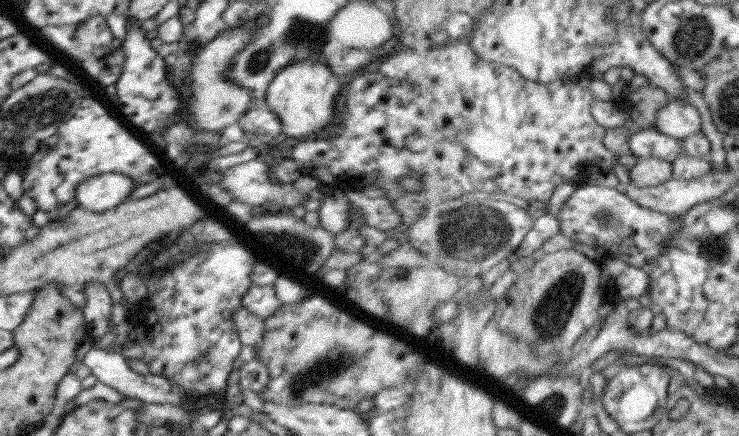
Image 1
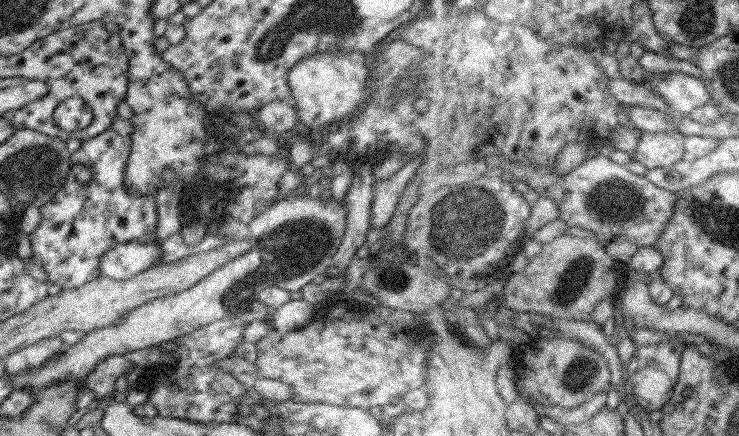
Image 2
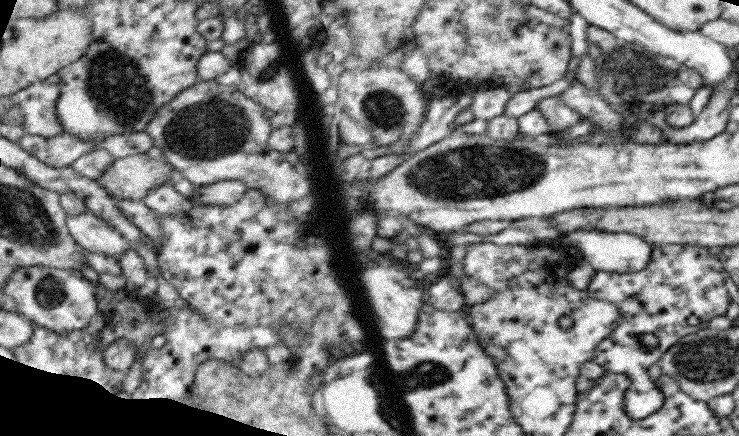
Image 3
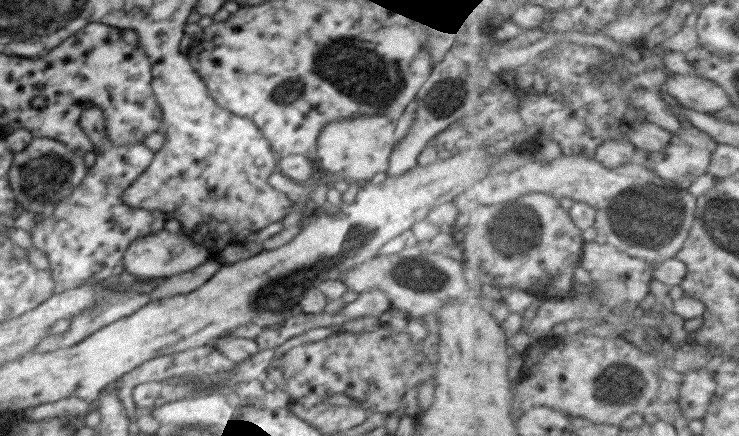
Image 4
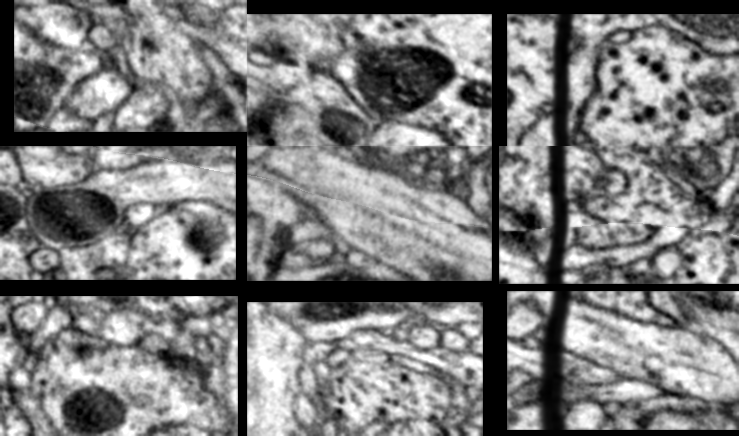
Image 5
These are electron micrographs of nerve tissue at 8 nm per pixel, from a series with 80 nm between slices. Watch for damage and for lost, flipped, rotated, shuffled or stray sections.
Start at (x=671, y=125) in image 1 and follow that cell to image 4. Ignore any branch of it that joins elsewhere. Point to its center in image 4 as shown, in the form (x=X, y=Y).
(x=699, y=93)

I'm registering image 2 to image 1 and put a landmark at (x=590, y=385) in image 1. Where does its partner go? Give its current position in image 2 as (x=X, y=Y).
(x=611, y=356)

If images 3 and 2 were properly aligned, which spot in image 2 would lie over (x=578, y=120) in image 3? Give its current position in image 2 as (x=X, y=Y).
(x=217, y=348)

